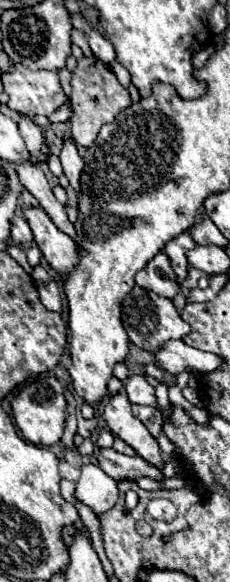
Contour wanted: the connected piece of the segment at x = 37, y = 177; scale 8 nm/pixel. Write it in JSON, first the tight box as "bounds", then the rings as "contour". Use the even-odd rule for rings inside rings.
{"bounds":[16,165,76,239],"contour":[[[16,165],[16,173],[18,173],[20,181],[24,183],[24,187],[38,199],[40,207],[48,213],[48,217],[54,221],[54,225],[60,231],[64,231],[66,235],[70,235],[72,239],[76,239],[74,225],[68,221],[64,207],[52,195],[52,189],[50,189],[42,169],[38,165]]]}

